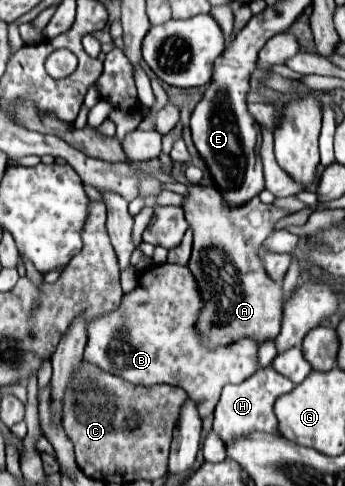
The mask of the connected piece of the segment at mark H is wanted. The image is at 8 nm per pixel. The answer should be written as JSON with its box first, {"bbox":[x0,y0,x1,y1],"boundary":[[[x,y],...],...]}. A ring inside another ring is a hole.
{"bbox":[213,366,293,442],"boundary":[[[271,366],[257,370],[257,374],[249,376],[241,384],[227,384],[221,392],[221,400],[215,408],[215,422],[213,430],[221,436],[223,442],[229,442],[233,436],[245,436],[255,430],[263,430],[269,434],[277,434],[277,418],[273,412],[275,400],[293,390],[293,382],[279,372],[275,372]]]}

